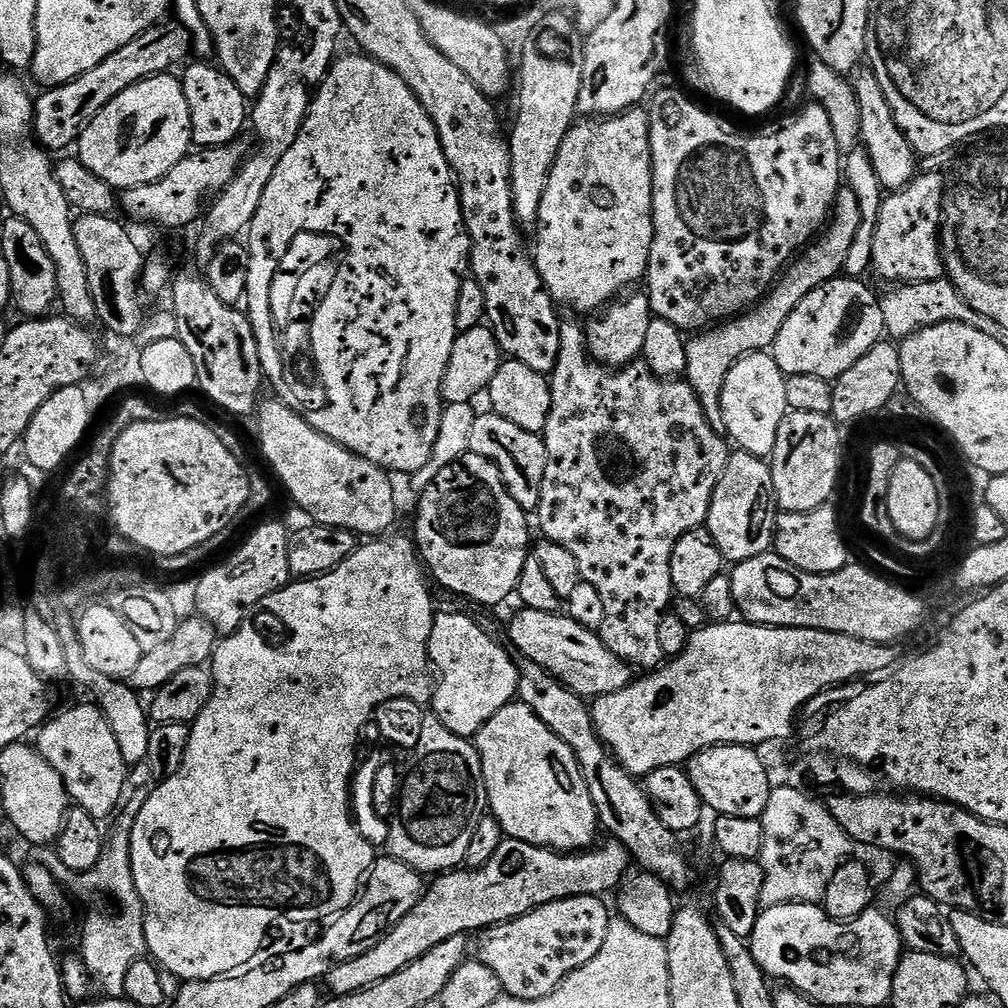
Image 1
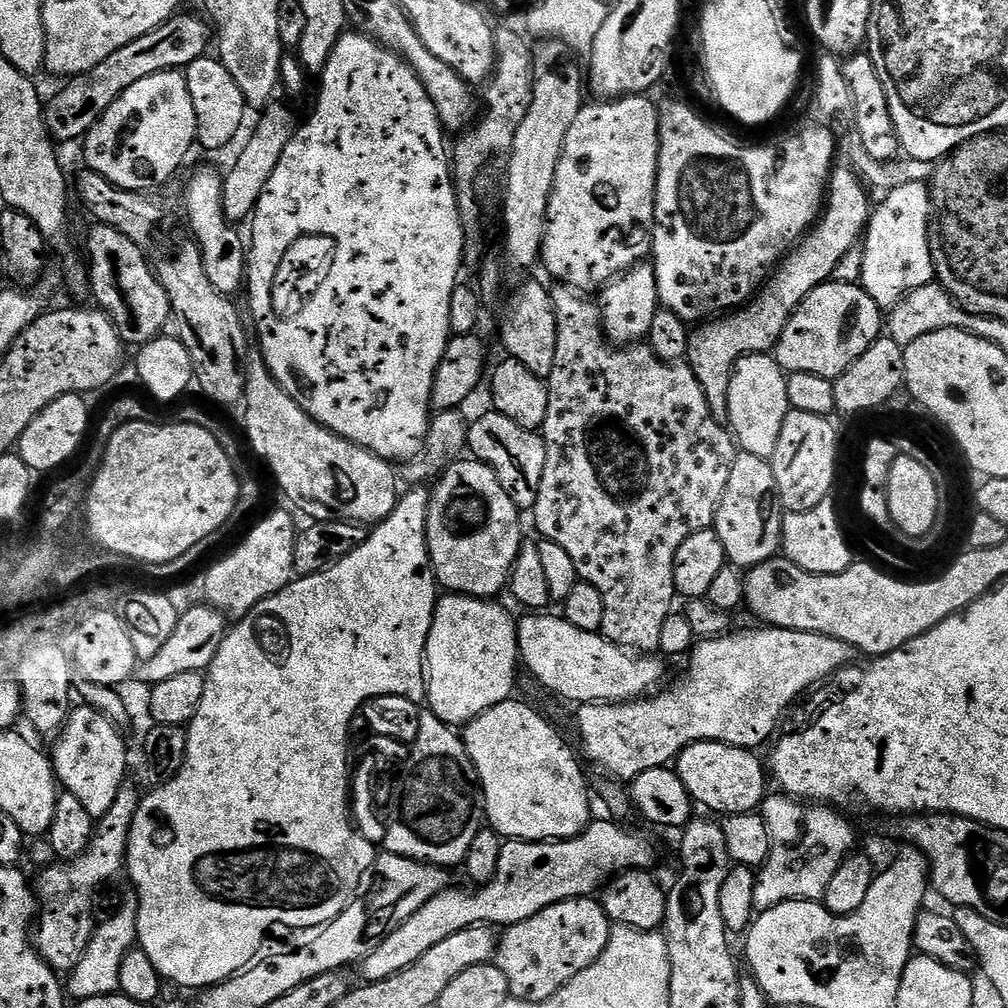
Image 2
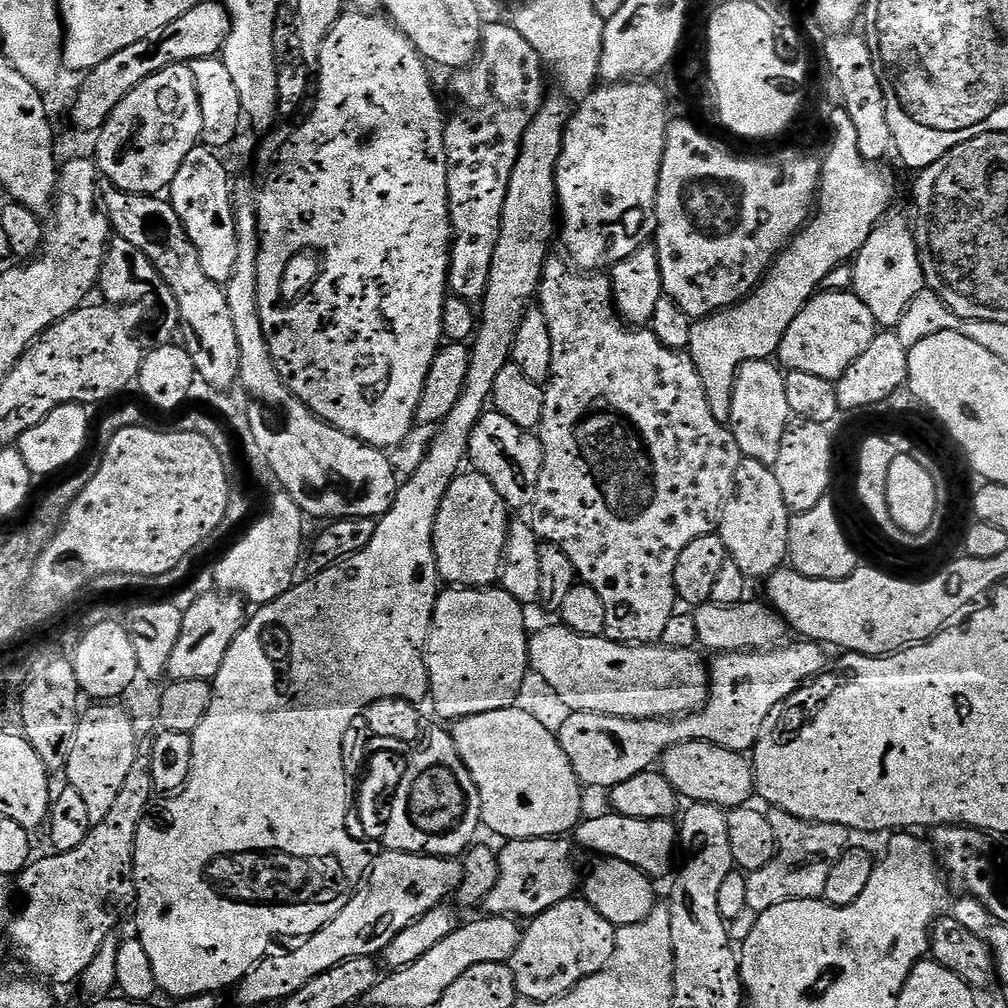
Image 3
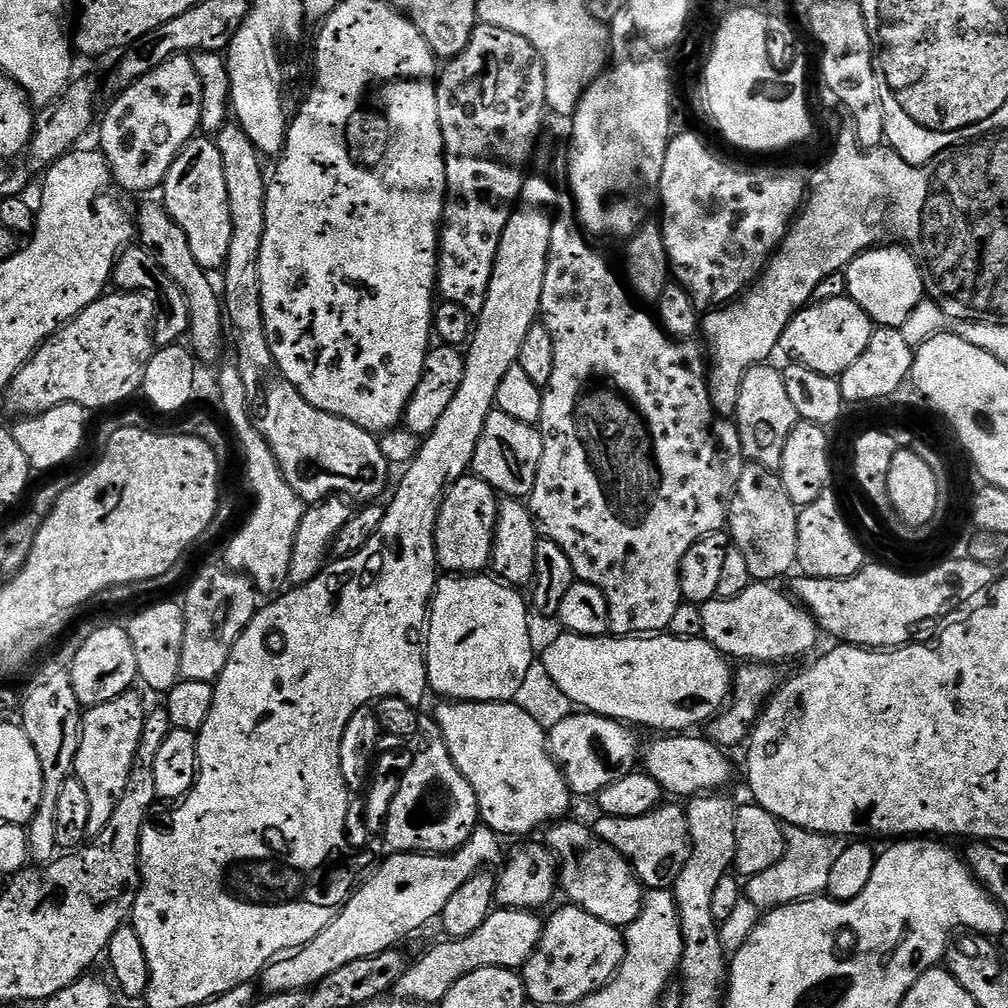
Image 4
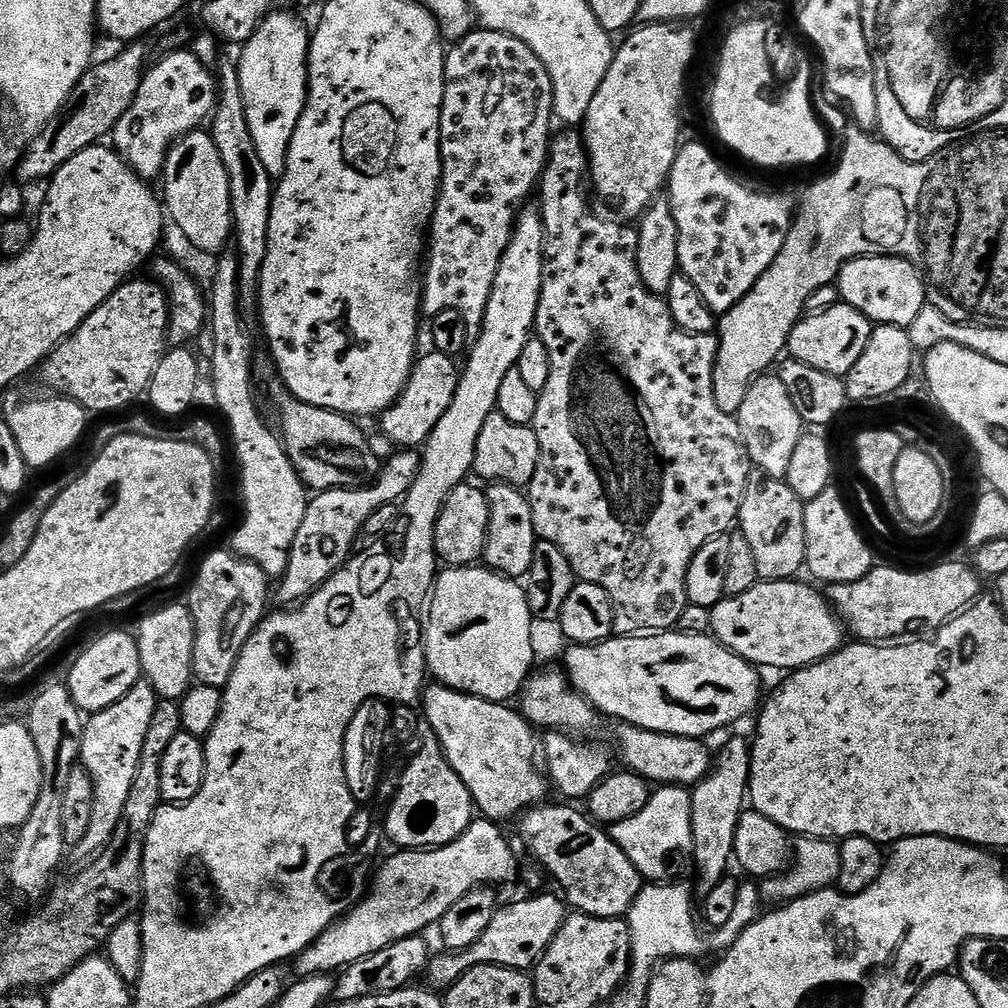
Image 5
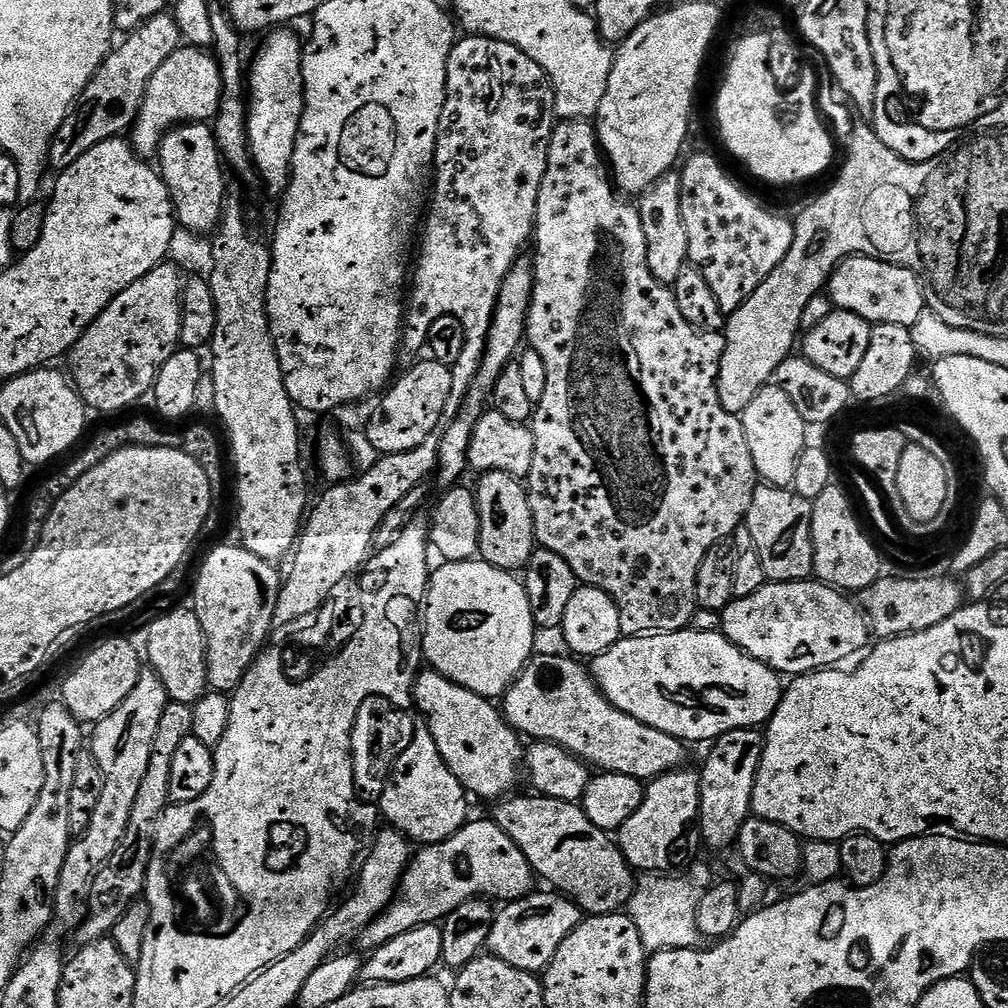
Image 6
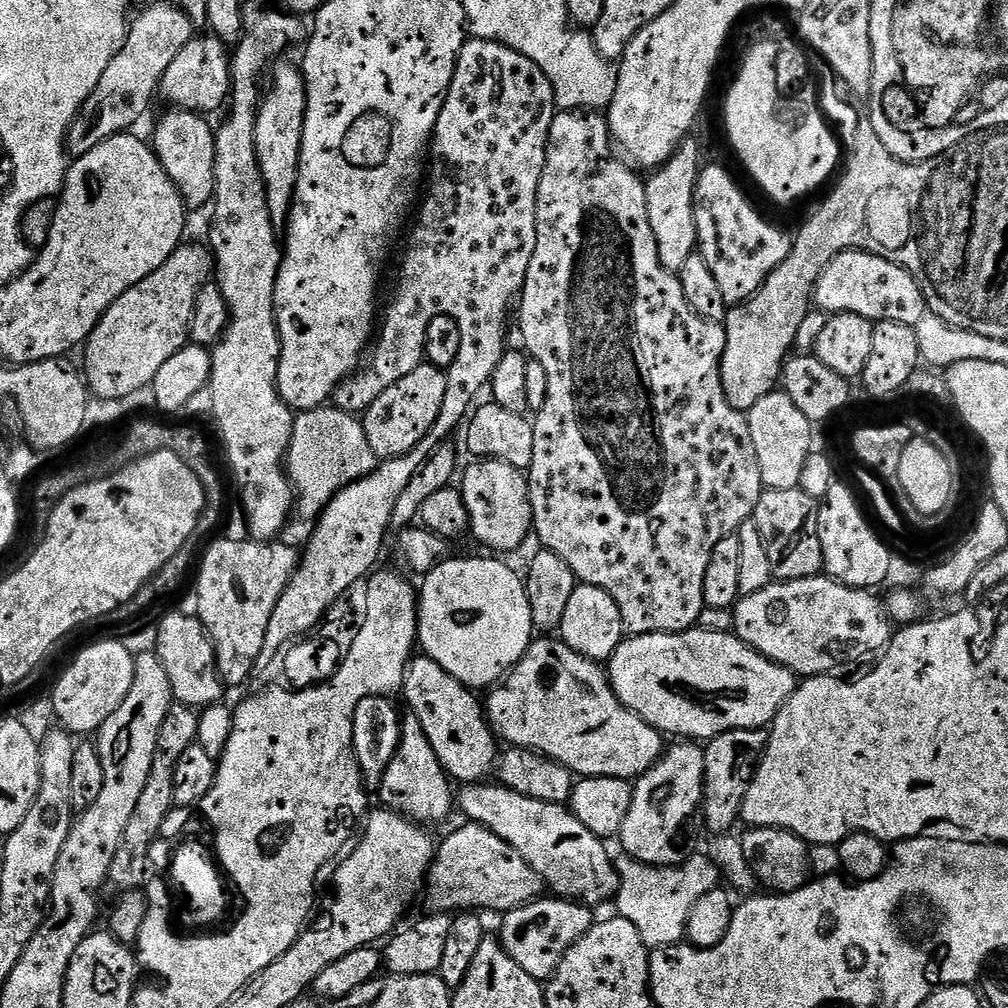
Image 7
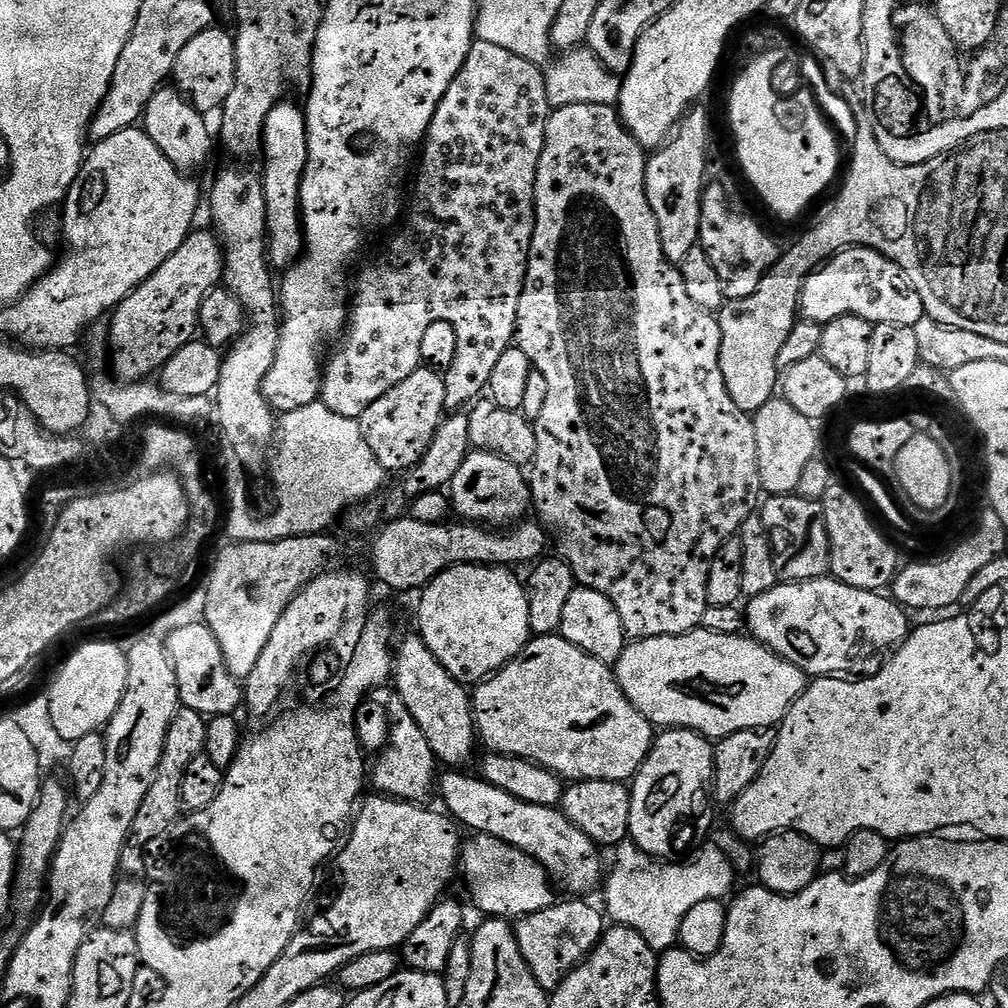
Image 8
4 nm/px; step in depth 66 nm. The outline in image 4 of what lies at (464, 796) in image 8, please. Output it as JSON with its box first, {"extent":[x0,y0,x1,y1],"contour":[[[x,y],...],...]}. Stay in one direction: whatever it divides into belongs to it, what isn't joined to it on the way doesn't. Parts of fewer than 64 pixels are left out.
{"extent":[546,818,646,929],"contour":[[[565,818],[547,829],[546,844],[556,857],[559,887],[575,907],[594,914],[594,918],[602,918],[602,922],[615,928],[627,929],[644,909],[646,889],[621,852],[600,839],[589,825],[587,828],[572,819]]]}

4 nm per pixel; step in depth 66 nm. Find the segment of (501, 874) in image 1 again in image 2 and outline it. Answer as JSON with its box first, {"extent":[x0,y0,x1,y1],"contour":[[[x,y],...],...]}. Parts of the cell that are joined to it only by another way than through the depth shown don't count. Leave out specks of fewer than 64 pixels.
{"extent":[358,819,656,984],"contour":[[[593,819],[584,831],[580,832],[574,838],[569,840],[510,840],[505,839],[500,846],[500,857],[498,858],[498,870],[489,884],[477,887],[476,892],[463,892],[460,888],[449,886],[444,891],[439,892],[422,910],[410,914],[378,950],[374,950],[365,960],[360,961],[358,971],[364,975],[363,979],[369,984],[378,982],[382,978],[390,978],[406,966],[418,962],[426,950],[438,946],[450,934],[458,934],[458,930],[466,930],[477,926],[507,926],[517,924],[542,910],[546,906],[554,906],[558,902],[567,900],[582,900],[592,898],[597,895],[607,885],[608,881],[614,876],[620,875],[621,872],[635,872],[637,870],[648,870],[653,866],[656,860],[656,848],[644,836],[639,836],[636,832],[627,832],[623,828],[623,823],[615,819],[608,820]]]}

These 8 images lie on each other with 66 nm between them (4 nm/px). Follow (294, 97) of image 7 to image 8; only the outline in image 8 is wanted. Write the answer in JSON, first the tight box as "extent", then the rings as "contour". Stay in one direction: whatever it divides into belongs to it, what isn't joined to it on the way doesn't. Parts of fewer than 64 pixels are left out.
{"extent":[264,102,308,270],"contour":[[[281,102],[266,118],[264,127],[264,189],[266,190],[266,230],[268,262],[276,270],[287,270],[304,250],[304,230],[300,214],[300,187],[308,157],[308,118],[303,107]]]}

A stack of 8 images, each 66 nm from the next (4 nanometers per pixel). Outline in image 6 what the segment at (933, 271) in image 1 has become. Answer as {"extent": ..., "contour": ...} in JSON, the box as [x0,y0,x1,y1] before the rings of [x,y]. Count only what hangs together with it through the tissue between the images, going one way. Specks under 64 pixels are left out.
{"extent":[827,256,926,329],"contour":[[[849,256],[841,260],[828,281],[827,295],[841,312],[853,312],[869,324],[893,324],[912,329],[914,322],[926,310],[924,286],[909,268],[901,264],[887,264],[875,256]]]}

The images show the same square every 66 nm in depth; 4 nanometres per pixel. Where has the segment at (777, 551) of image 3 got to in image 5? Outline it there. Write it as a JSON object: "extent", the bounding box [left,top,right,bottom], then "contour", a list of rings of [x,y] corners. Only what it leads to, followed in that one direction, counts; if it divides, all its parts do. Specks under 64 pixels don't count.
{"extent":[738,470,806,581],"contour":[[[759,470],[749,476],[746,498],[740,507],[738,532],[750,542],[750,550],[754,550],[761,581],[790,580],[801,575],[799,572],[805,567],[806,558],[804,505],[805,501],[790,490],[787,479],[767,476]]]}

